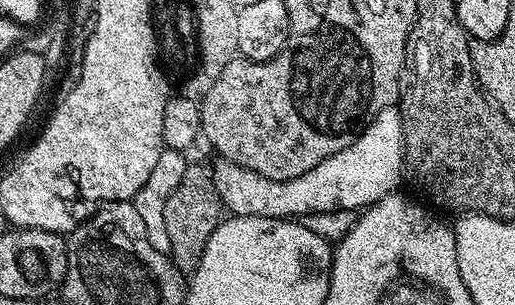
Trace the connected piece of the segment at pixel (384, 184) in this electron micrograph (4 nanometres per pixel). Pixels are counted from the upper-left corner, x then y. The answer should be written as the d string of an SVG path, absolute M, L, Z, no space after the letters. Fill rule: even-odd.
M398 107L381 110L370 126L345 150L337 150L313 170L292 180L270 180L250 172L240 164L219 162L213 168L215 185L224 209L231 216L264 216L265 218L307 218L318 212L343 212L346 208L362 210L381 198L392 195L405 180L403 163L403 123Z

